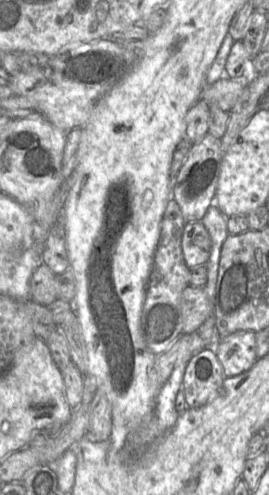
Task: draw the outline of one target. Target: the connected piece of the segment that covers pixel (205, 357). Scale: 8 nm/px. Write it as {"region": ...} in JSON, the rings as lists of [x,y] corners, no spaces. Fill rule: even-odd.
{"region":[[[204,348],[187,363],[182,390],[189,408],[207,404],[221,389],[226,376],[214,348]]]}

